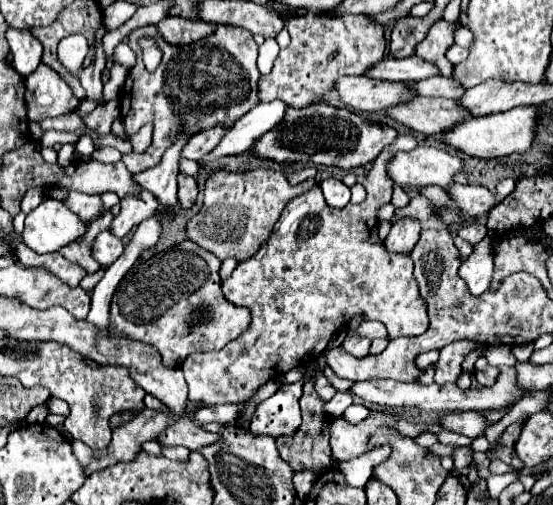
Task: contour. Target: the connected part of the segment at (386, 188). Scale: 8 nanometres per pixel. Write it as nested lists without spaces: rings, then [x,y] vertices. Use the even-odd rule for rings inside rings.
[[[399,135],[391,145],[387,145],[387,147],[379,153],[379,157],[377,157],[377,159],[373,161],[373,165],[371,165],[371,179],[367,177],[367,179],[363,181],[363,187],[365,187],[365,191],[367,191],[367,199],[365,199],[363,203],[359,203],[359,205],[347,205],[347,207],[343,207],[343,209],[329,207],[329,205],[325,203],[325,199],[323,199],[321,187],[317,185],[317,187],[309,189],[307,193],[299,195],[295,201],[291,201],[291,203],[283,209],[281,219],[279,219],[279,223],[275,225],[271,237],[261,245],[261,249],[259,249],[253,257],[249,257],[247,261],[237,263],[237,267],[235,267],[235,271],[231,273],[231,277],[225,279],[223,285],[221,285],[223,295],[225,295],[225,299],[227,299],[229,303],[233,303],[233,305],[237,305],[237,307],[247,307],[247,309],[251,311],[249,329],[247,329],[245,333],[241,333],[237,339],[233,339],[231,343],[227,343],[221,351],[189,355],[189,357],[183,361],[183,365],[181,365],[181,369],[183,369],[183,373],[185,373],[185,379],[187,379],[187,387],[189,387],[189,401],[197,403],[199,407],[207,407],[207,405],[219,405],[219,403],[241,403],[241,401],[251,399],[251,397],[255,395],[255,391],[257,391],[261,385],[265,385],[269,379],[275,379],[275,375],[283,375],[283,373],[287,373],[289,369],[303,367],[305,363],[315,361],[315,359],[323,353],[323,349],[327,347],[327,343],[329,343],[329,339],[333,337],[333,333],[339,331],[339,329],[343,329],[343,327],[351,321],[353,315],[365,315],[365,319],[381,321],[381,323],[387,327],[387,331],[389,331],[389,339],[395,339],[395,337],[401,337],[401,335],[413,337],[413,335],[421,335],[421,333],[427,331],[427,327],[429,327],[427,303],[425,303],[425,299],[421,299],[417,281],[413,279],[411,257],[409,257],[409,255],[387,255],[387,249],[383,247],[383,241],[381,241],[379,235],[377,235],[377,209],[379,209],[381,205],[389,203],[389,201],[391,201],[391,193],[393,193],[393,183],[391,183],[391,179],[387,179],[387,171],[385,171],[387,159],[391,159],[391,155],[395,155],[395,153],[399,153],[399,151],[411,151],[411,149],[415,149],[415,147],[417,147],[417,139],[415,139],[413,135]]]

